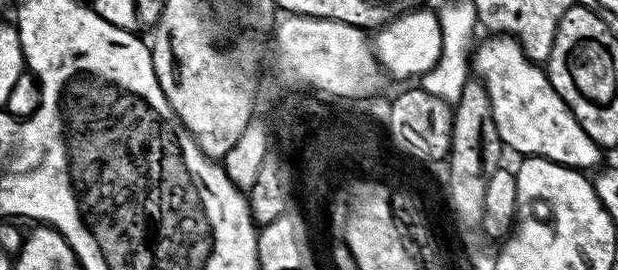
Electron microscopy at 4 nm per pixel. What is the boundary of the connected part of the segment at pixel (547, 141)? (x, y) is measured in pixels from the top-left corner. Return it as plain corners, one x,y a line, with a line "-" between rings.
508,37
496,47
496,63
504,67
501,71
488,71
482,75
482,82
492,102
492,116
496,122
496,131
500,134
500,142
505,148
513,147
521,151
524,157
539,157
560,163
563,167
575,167
577,169
588,169
599,161
602,148
594,142
578,125
578,121
572,115
572,110
554,93
547,74
537,64
533,63
523,48
515,39

